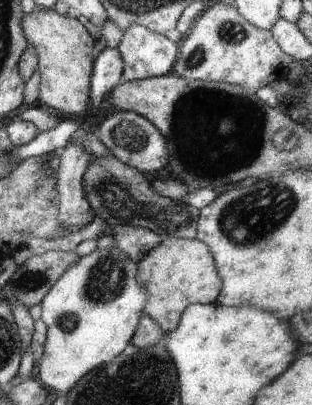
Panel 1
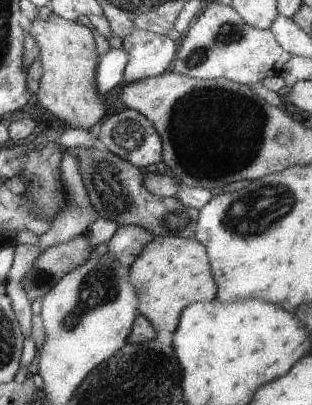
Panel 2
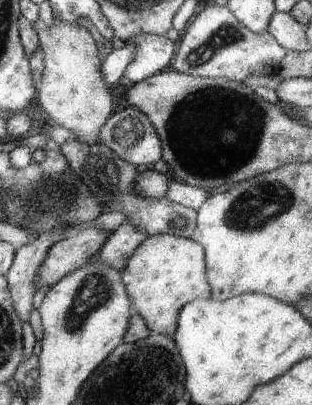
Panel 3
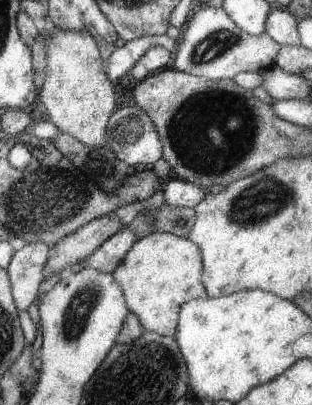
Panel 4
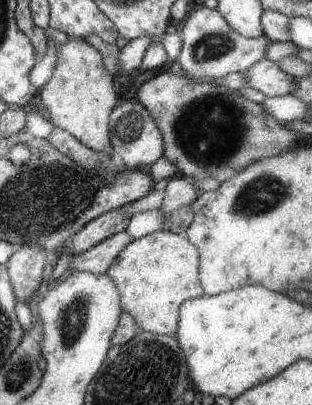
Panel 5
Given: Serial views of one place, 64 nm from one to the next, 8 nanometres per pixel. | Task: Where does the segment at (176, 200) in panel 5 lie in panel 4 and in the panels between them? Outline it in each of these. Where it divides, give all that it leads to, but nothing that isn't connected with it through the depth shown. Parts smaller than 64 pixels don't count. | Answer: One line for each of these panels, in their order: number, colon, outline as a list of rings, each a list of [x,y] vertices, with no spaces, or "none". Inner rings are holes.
4: [[[173,176],[163,180],[165,206],[171,206],[171,208],[195,208],[205,198],[205,192],[207,190],[187,180],[177,180]]]

